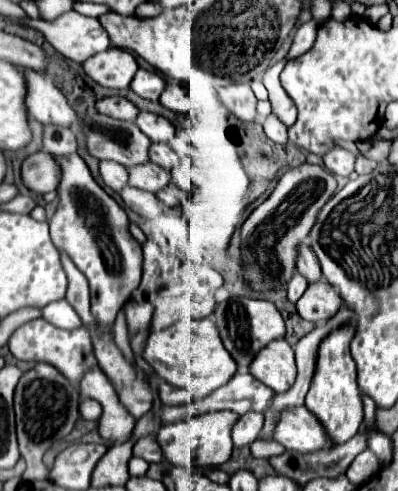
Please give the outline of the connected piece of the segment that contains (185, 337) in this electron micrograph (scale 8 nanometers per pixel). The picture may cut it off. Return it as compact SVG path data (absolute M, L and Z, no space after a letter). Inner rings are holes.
M210 319L178 321L168 329L150 333L142 357L164 381L174 387L186 389L192 399L208 397L212 391L216 391L220 385L226 385L226 381L236 375L236 363L232 361L232 355L224 349L218 329Z

